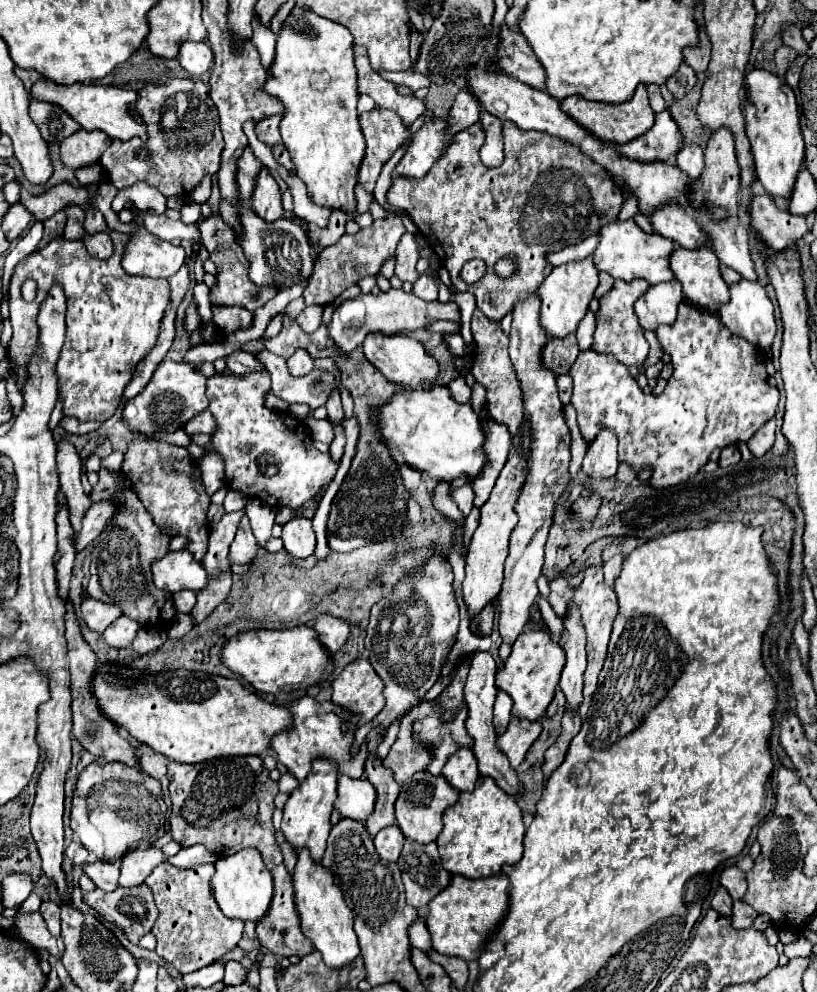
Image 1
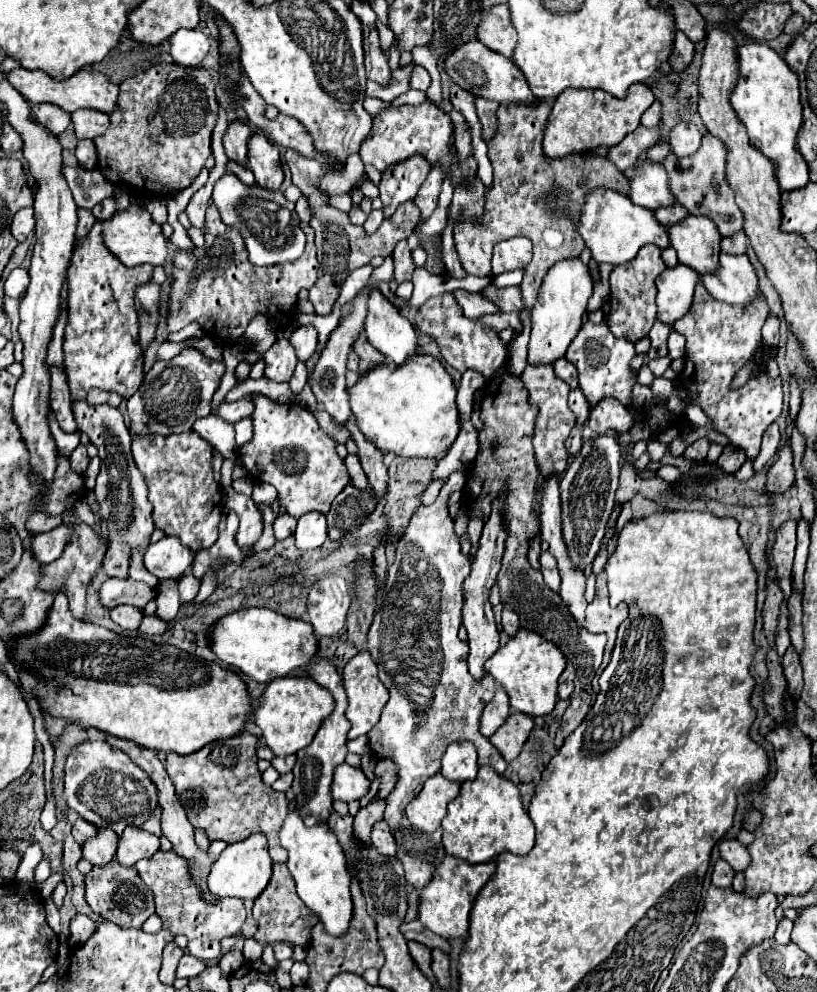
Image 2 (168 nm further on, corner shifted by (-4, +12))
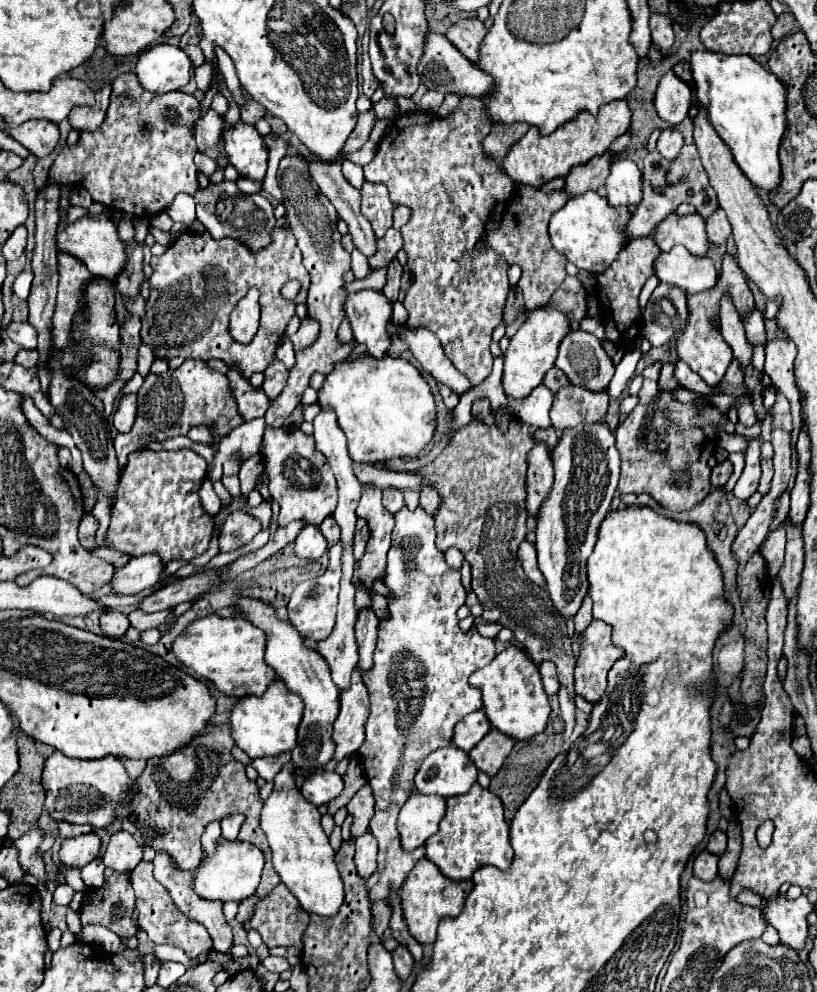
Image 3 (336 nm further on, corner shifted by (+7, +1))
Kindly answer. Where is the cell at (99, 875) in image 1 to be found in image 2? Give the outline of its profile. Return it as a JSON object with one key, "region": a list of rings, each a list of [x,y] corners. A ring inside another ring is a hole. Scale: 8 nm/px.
{"region":[[[102,829],[96,833],[96,837],[88,839],[88,843],[82,845],[82,857],[88,859],[92,865],[104,867],[104,863],[110,863],[116,857],[118,837],[112,829]]]}

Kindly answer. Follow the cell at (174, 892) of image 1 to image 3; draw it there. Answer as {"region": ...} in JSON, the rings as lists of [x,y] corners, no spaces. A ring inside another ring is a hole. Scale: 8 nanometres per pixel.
{"region":[[[141,862],[133,870],[133,890],[137,896],[135,906],[139,910],[139,928],[145,930],[147,936],[155,944],[173,944],[173,946],[181,948],[189,958],[197,958],[201,952],[211,950],[211,938],[209,938],[209,932],[205,930],[205,926],[201,926],[199,922],[193,922],[191,918],[185,918],[185,914],[181,914],[181,910],[173,904],[167,888],[161,886],[153,878],[151,862]]]}

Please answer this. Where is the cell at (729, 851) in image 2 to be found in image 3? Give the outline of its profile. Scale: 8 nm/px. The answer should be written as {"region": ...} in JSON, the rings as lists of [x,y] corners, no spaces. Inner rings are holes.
{"region":[[[715,830],[711,836],[709,836],[709,844],[707,844],[707,850],[715,856],[721,856],[727,848],[727,834],[723,830]]]}

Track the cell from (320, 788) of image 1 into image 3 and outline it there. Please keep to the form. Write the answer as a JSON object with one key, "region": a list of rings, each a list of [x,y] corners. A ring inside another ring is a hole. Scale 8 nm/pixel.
{"region":[[[239,598],[237,610],[241,618],[249,620],[253,626],[261,628],[267,636],[265,646],[265,662],[275,670],[279,678],[287,684],[289,690],[299,694],[305,702],[303,720],[299,726],[299,738],[297,746],[293,748],[293,762],[299,770],[299,774],[317,774],[321,772],[321,766],[333,758],[333,740],[331,740],[331,728],[339,714],[339,690],[333,686],[329,666],[321,654],[317,654],[315,648],[309,648],[305,644],[305,638],[299,634],[299,630],[291,622],[283,622],[277,618],[275,608],[269,602],[257,600],[257,598]]]}

